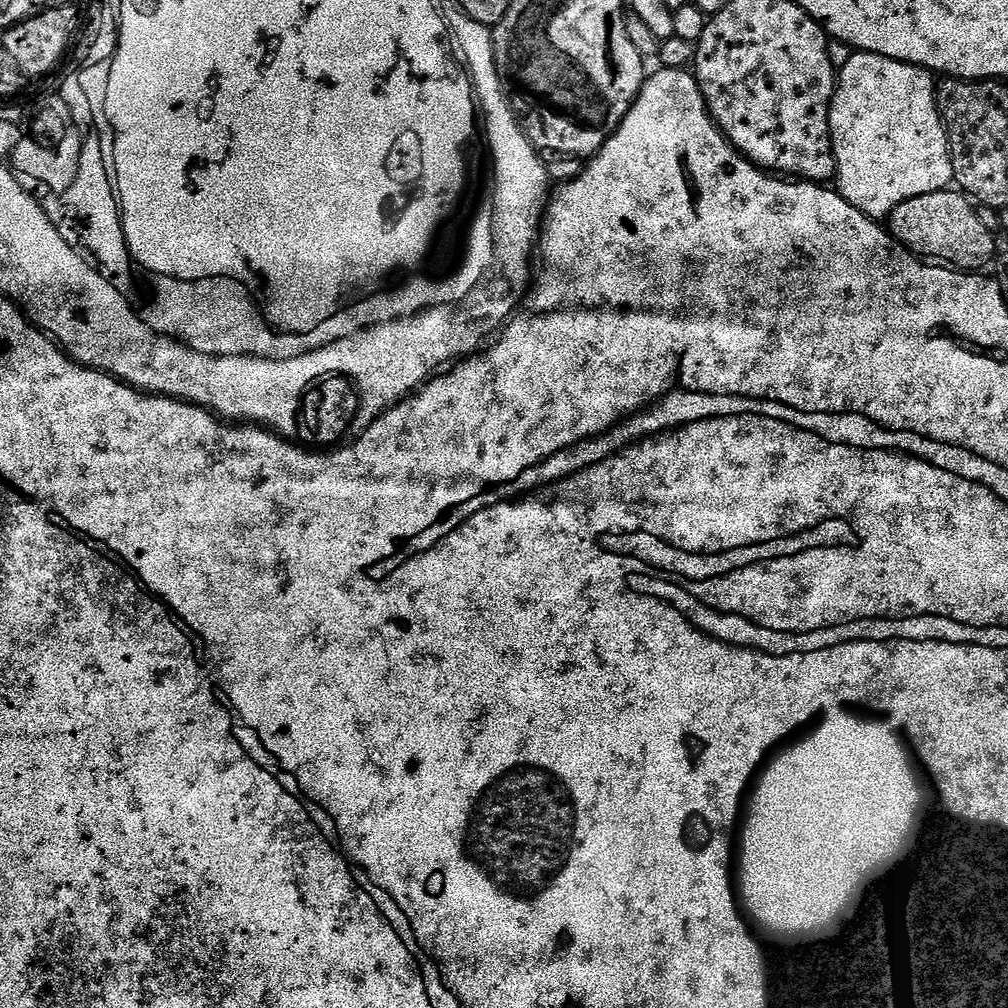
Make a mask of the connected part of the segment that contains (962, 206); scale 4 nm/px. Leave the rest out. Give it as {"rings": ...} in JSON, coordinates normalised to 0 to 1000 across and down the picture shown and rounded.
{"rings":[[[948,188],[915,192],[915,196],[903,196],[895,200],[895,204],[888,206],[879,222],[885,237],[891,239],[902,250],[937,264],[943,264],[949,268],[972,268],[980,257],[985,257],[985,231],[979,230],[974,220],[970,220],[965,199]]]}

